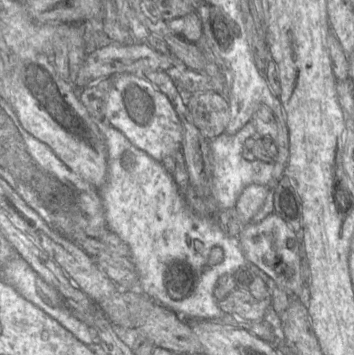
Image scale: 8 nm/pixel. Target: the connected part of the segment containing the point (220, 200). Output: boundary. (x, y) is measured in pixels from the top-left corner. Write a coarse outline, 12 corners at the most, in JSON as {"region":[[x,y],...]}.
{"region":[[250,120],[233,135],[209,140],[211,195],[218,210],[234,208],[247,185],[279,181],[274,163],[243,157],[258,134]]}

